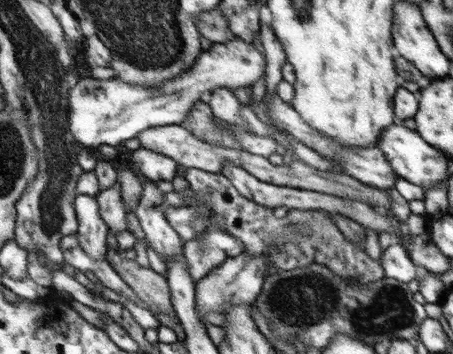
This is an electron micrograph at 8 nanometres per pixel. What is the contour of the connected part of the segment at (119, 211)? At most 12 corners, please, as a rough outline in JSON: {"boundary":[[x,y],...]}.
{"boundary":[[118,181],[95,198],[100,217],[115,235],[127,231]]}

